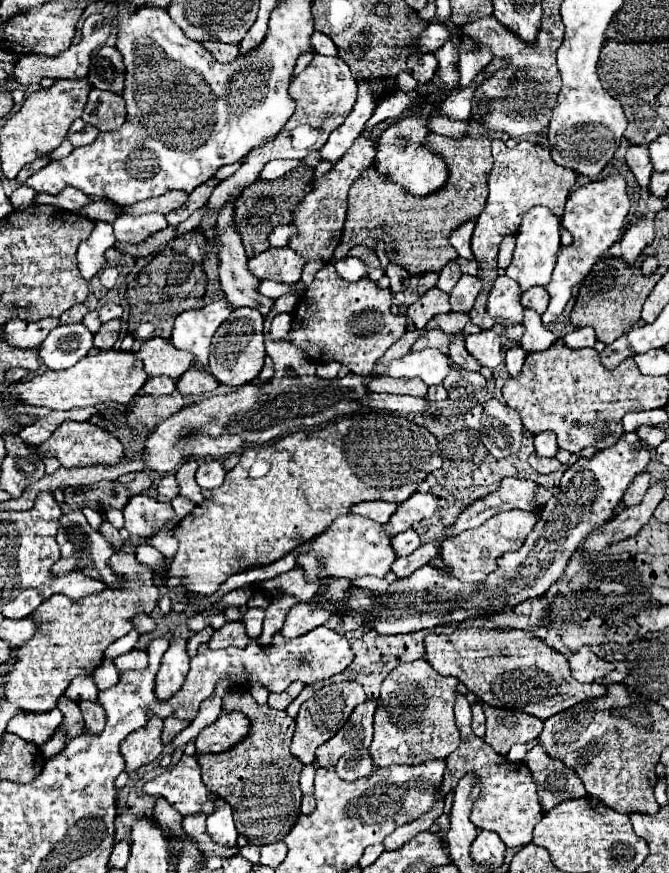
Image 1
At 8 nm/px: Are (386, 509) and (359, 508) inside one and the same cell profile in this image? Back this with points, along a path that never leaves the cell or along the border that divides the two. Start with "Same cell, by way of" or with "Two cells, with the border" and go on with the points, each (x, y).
Same cell, by way of (373, 508)

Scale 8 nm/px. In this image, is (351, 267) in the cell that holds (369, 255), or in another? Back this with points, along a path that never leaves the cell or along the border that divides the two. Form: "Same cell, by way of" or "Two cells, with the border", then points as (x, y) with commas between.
Two cells, with the border (348, 256), (360, 259), (360, 261), (363, 261), (371, 268), (380, 268)

